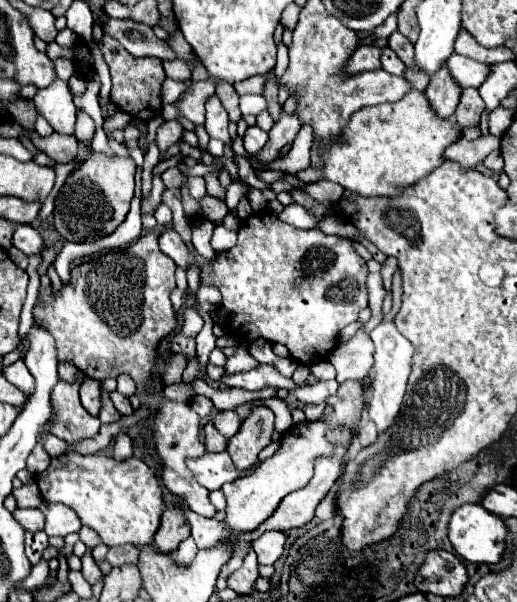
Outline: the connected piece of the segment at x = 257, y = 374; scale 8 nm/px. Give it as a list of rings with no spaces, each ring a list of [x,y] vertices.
[[[261,364],[259,368],[249,370],[249,372],[239,372],[239,374],[227,374],[225,372],[219,382],[223,386],[237,386],[237,388],[245,388],[245,390],[261,390],[265,386],[277,386],[277,388],[291,391],[305,385],[314,385],[318,382],[318,379],[311,373],[306,383],[298,386],[292,379],[277,374],[275,368],[271,368],[267,364]]]

